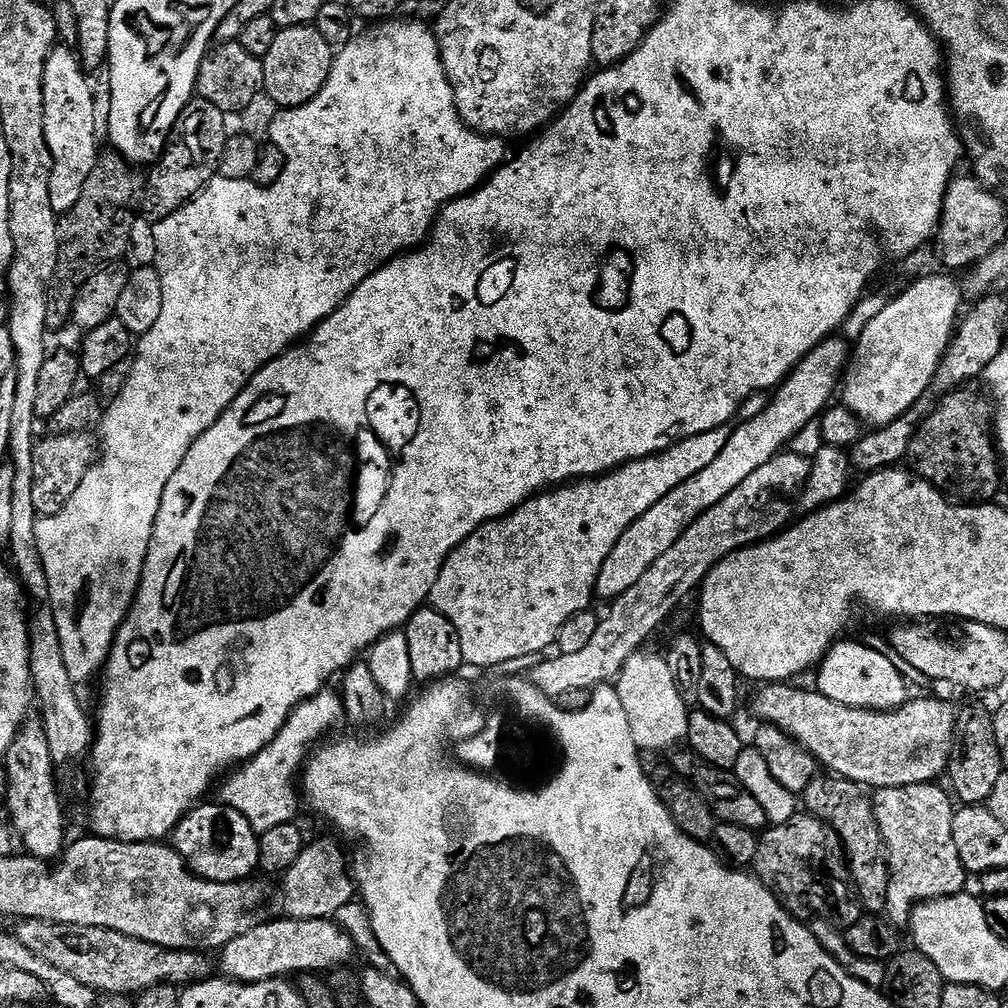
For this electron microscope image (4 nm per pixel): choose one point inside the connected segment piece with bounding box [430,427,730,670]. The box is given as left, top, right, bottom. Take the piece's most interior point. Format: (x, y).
(508, 590)

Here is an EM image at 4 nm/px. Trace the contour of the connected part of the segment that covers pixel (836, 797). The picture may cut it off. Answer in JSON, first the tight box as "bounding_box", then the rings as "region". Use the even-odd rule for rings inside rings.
{"bounding_box":[802,774,890,914],"region":[[[817,774],[812,781],[809,782],[809,785],[806,786],[804,792],[802,793],[802,804],[809,808],[811,815],[815,817],[815,819],[824,821],[825,824],[828,825],[829,829],[834,833],[835,839],[836,836],[840,839],[840,844],[844,847],[844,856],[848,859],[848,868],[852,871],[852,876],[850,875],[851,883],[854,885],[854,891],[863,907],[867,909],[869,913],[872,914],[880,914],[885,911],[888,907],[888,891],[890,890],[890,874],[888,873],[888,852],[884,849],[884,839],[882,838],[882,834],[880,833],[880,827],[878,826],[878,822],[876,821],[876,815],[874,814],[874,810],[872,809],[872,796],[869,795],[867,791],[861,785],[856,784],[854,781],[841,779],[839,776],[835,774]]]}

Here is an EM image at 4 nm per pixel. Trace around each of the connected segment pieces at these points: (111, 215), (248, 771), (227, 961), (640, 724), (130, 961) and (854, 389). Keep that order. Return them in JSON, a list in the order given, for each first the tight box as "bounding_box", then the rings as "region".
[{"bounding_box":[46,152,146,330],"region":[[[119,152],[97,155],[94,170],[82,186],[82,195],[69,212],[59,217],[60,249],[56,255],[56,273],[48,281],[46,322],[55,330],[72,319],[72,307],[78,290],[90,277],[105,266],[115,265],[124,256],[132,240],[132,223],[146,192],[146,180]]]},{"bounding_box":[218,688,344,835],"region":[[[325,688],[304,700],[292,711],[274,741],[264,747],[254,759],[239,765],[221,783],[223,786],[218,796],[219,801],[250,822],[257,835],[274,830],[276,826],[293,823],[301,804],[297,785],[296,788],[294,786],[295,776],[297,779],[298,771],[304,766],[311,750],[324,738],[321,736],[344,723],[344,704],[335,689],[332,691],[331,688]]]},{"bounding_box":[219,919,354,984],"region":[[[279,919],[269,924],[257,923],[228,943],[219,953],[219,971],[221,968],[224,971],[221,973],[233,982],[257,984],[263,980],[291,977],[291,972],[324,974],[337,965],[347,965],[351,961],[354,953],[352,939],[331,919]]]},{"bounding_box":[614,650,690,753],"region":[[[641,650],[628,659],[616,677],[614,687],[618,698],[622,698],[622,710],[626,710],[626,718],[630,722],[630,734],[634,734],[634,742],[641,753],[667,753],[679,745],[676,744],[679,740],[681,743],[688,739],[690,705],[679,693],[675,674],[667,659],[661,653],[659,656],[656,652],[648,651]]]},{"bounding_box":[15,920,214,994],"region":[[[21,920],[15,927],[15,938],[19,944],[26,946],[26,950],[36,952],[38,958],[46,958],[50,966],[66,970],[78,978],[78,982],[104,994],[139,994],[159,984],[192,986],[209,979],[214,972],[213,961],[211,964],[204,957],[207,955],[199,951],[160,948],[114,930],[94,926],[71,928],[69,924],[55,924],[49,920]]]},{"bounding_box":[842,276,961,426],"region":[[[924,276],[921,280],[912,280],[882,314],[875,315],[869,325],[859,329],[860,337],[856,344],[854,340],[848,366],[842,377],[843,404],[868,426],[889,424],[906,414],[906,410],[910,410],[910,406],[914,406],[914,402],[918,402],[918,398],[922,398],[922,394],[931,389],[940,360],[948,349],[952,333],[958,327],[958,313],[961,311],[959,308],[960,288],[950,277]]]}]

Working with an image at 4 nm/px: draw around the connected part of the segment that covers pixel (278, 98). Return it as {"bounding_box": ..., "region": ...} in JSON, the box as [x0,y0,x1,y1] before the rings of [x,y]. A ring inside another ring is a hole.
{"bounding_box":[264,24,334,109],"region":[[[311,24],[281,28],[264,61],[264,92],[277,109],[297,108],[310,102],[326,86],[332,69],[334,48]]]}

